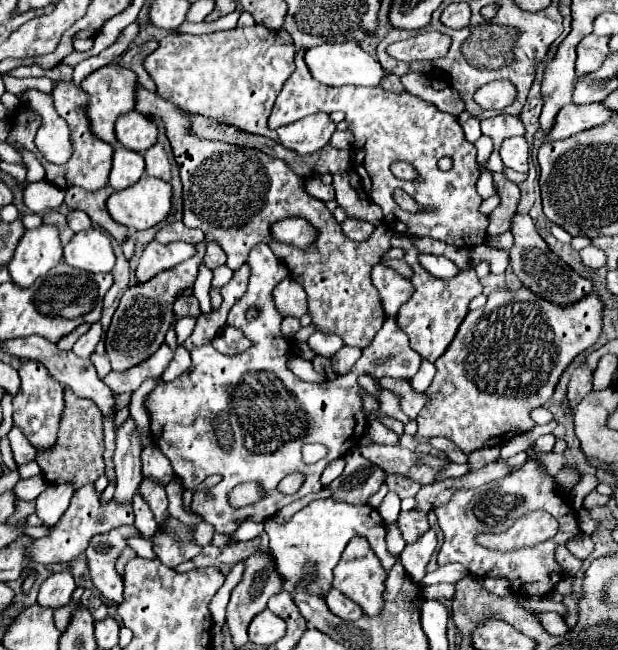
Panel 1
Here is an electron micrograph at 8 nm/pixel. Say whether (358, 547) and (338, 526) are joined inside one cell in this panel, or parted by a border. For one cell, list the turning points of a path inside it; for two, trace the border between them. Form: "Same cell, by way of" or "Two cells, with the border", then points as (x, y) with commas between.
Two cells, with the border (332, 587), (332, 571), (339, 563), (347, 544), (356, 537), (365, 537), (369, 541), (376, 557), (380, 559), (383, 568), (387, 571)

